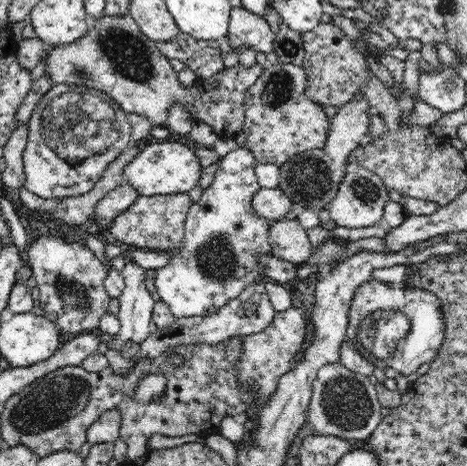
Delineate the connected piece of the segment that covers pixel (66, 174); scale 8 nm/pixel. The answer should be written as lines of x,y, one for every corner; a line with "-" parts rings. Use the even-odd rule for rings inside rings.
58,84
57,90
38,101
27,122
27,142
23,150
24,186
42,198
73,197
88,192
103,178
105,170
135,142
126,112
100,89

